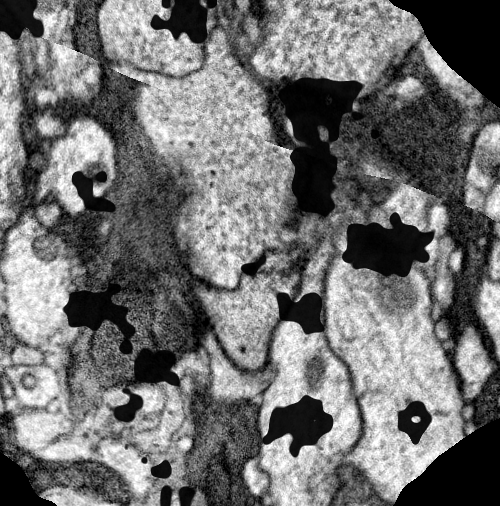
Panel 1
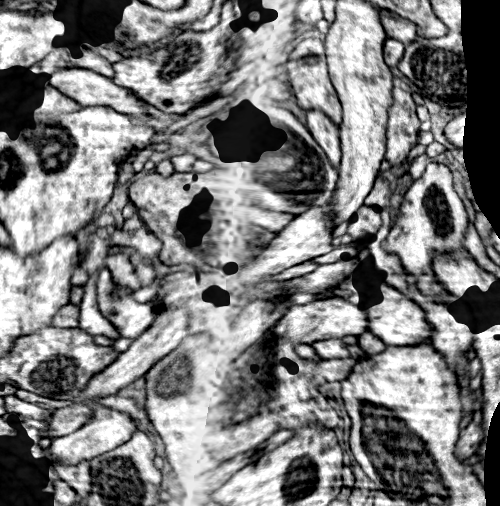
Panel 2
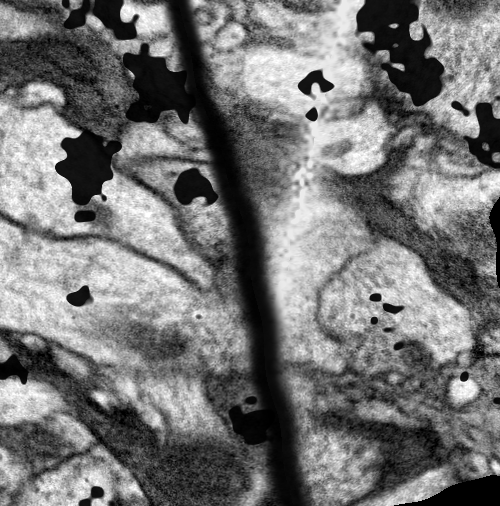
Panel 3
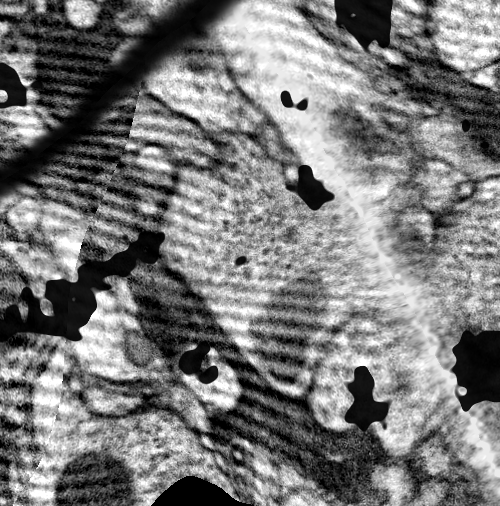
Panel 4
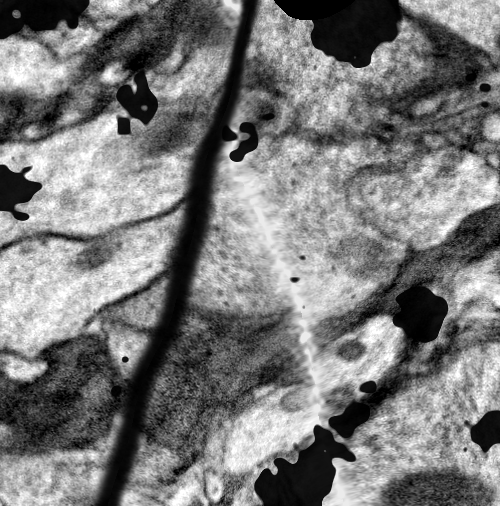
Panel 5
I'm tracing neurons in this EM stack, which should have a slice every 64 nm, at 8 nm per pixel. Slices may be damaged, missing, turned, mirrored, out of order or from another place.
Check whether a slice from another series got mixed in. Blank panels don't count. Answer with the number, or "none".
2

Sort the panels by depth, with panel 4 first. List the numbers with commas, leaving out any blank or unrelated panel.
4, 5, 3, 1

